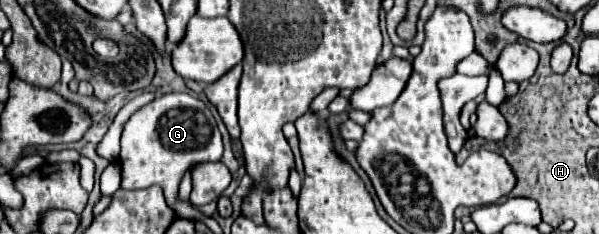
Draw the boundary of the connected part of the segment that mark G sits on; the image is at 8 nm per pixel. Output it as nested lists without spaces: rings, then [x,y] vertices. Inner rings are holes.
[[[187,92],[163,94],[145,104],[125,122],[121,132],[121,152],[117,164],[121,166],[121,188],[141,190],[159,184],[165,192],[167,206],[179,218],[193,218],[193,204],[179,200],[179,182],[193,162],[217,162],[223,156],[221,132],[217,130],[211,110]]]

